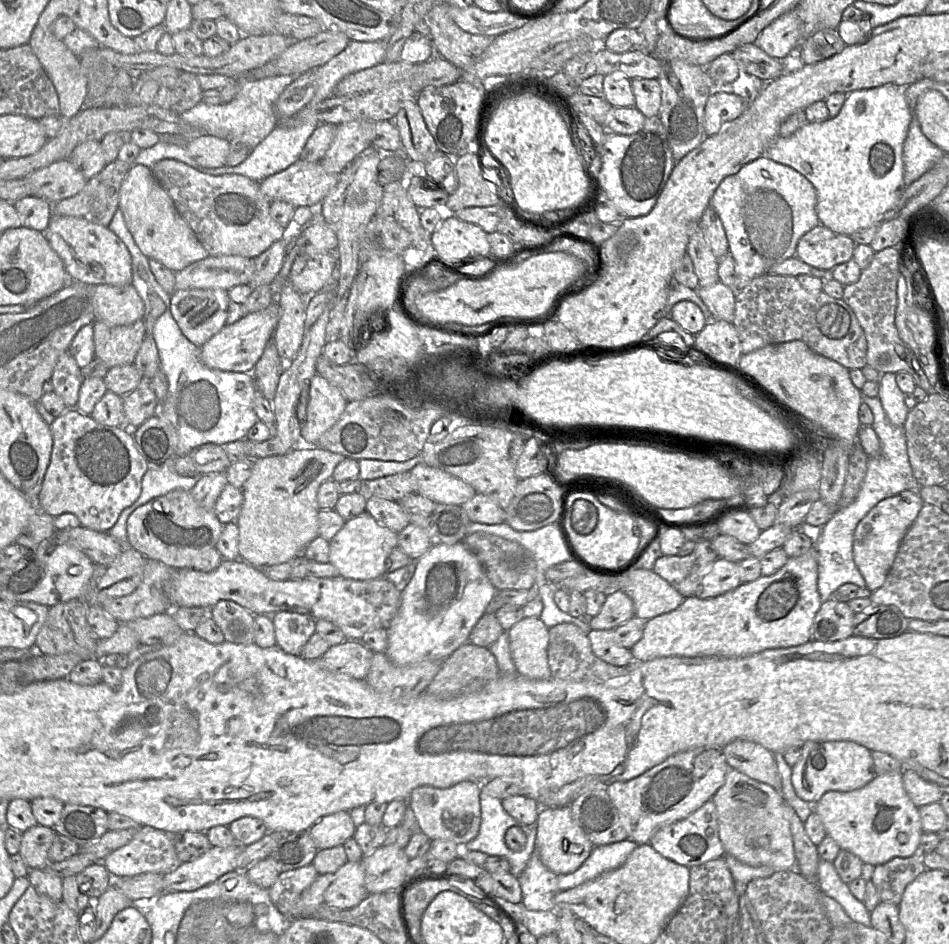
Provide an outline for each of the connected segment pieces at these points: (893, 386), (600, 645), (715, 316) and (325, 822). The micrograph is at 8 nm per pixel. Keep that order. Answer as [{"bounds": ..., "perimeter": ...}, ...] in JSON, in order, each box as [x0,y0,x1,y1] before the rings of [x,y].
[{"bounds":[878,373,910,427],"perimeter":[[[896,373],[882,375],[878,398],[891,423],[903,427],[910,410],[904,402],[904,393],[896,383]]]},{"bounds":[588,630,634,666],"perimeter":[[[591,630],[588,633],[593,653],[614,666],[630,666],[634,662],[631,650],[615,641],[614,630]]]},{"bounds":[698,283,735,323],"perimeter":[[[721,283],[699,287],[698,295],[708,307],[713,320],[724,320],[733,323],[735,310],[734,291]]]},{"bounds":[310,811,356,850],"perimeter":[[[338,811],[320,818],[310,829],[318,850],[343,845],[353,837],[356,826],[349,811]]]}]

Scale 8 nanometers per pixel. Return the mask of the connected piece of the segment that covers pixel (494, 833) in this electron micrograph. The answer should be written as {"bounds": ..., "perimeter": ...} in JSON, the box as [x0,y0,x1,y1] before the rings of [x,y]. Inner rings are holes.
{"bounds":[463,787,522,855],"perimeter":[[[481,787],[480,793],[481,807],[481,824],[478,835],[463,847],[468,850],[481,851],[487,855],[496,854],[498,833],[502,829],[502,823],[512,823],[512,826],[522,824],[513,818],[502,806],[499,798],[488,795],[483,792]]]}

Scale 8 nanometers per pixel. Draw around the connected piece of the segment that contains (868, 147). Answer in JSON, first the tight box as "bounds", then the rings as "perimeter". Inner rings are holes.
{"bounds":[763,83,910,236],"perimeter":[[[888,83],[855,90],[847,94],[836,117],[822,122],[808,122],[791,136],[779,137],[763,156],[793,168],[808,179],[816,191],[816,213],[820,224],[833,232],[850,236],[861,229],[879,227],[884,213],[892,209],[901,197],[906,187],[902,149],[910,120],[905,92],[898,85]]]}

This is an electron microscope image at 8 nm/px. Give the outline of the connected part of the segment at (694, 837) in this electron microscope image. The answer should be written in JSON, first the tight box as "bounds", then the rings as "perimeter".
{"bounds":[649,800,726,868],"perimeter":[[[712,800],[704,803],[685,819],[657,830],[649,844],[663,857],[688,868],[722,858],[726,854],[719,838],[718,815]]]}

